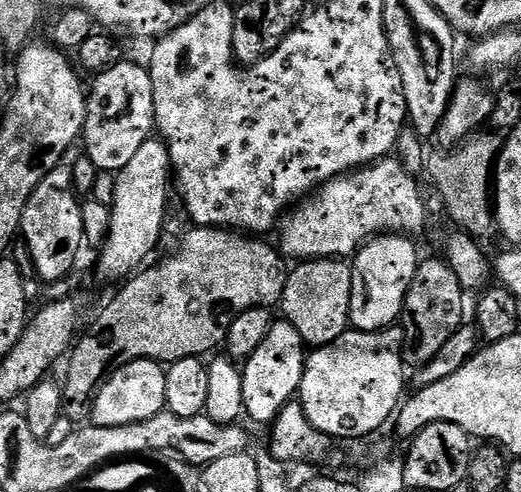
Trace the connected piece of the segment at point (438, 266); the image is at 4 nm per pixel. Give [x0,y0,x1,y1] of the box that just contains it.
[399,260,467,367]

